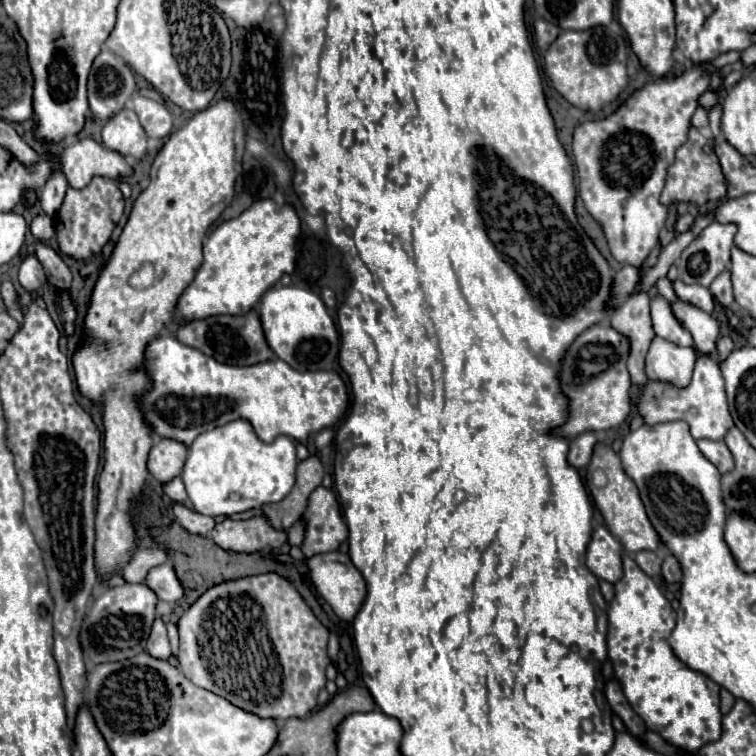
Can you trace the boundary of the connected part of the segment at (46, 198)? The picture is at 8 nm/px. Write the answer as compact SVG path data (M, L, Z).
M55 167L55 169L51 171L47 183L43 185L41 197L39 197L41 207L43 207L43 211L45 211L49 217L53 217L55 211L61 207L63 197L65 197L65 191L67 191L67 179L65 179L63 171L61 171L59 167Z

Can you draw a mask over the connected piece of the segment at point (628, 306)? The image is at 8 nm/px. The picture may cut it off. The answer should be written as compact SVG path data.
M637 291L617 311L611 313L613 329L617 329L621 335L627 335L627 339L631 343L627 369L631 373L631 381L637 385L643 385L647 381L645 355L655 337L655 331L651 327L649 303L651 303L649 293Z

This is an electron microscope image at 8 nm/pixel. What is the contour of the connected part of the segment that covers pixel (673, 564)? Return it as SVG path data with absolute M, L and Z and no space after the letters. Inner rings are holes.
M667 555L665 561L663 561L663 569L661 569L663 577L667 583L677 583L681 581L681 567L679 567L679 561L673 557L673 555Z

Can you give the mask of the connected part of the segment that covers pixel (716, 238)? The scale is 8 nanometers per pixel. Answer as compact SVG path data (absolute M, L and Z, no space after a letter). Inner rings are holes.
M713 221L693 243L681 253L677 269L683 283L697 283L709 287L711 281L729 265L729 249L733 247L735 223Z

